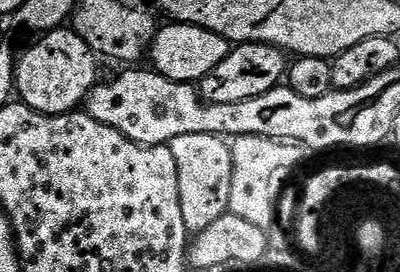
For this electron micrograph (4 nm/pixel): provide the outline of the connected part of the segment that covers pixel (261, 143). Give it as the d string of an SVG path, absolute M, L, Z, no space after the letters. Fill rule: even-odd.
M243 136L232 139L233 164L231 172L231 200L229 213L255 224L255 228L272 231L273 221L277 218L277 201L285 181L293 174L293 169L307 155L306 147L275 138Z

